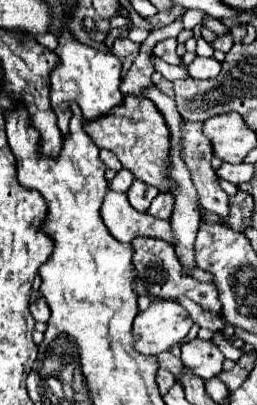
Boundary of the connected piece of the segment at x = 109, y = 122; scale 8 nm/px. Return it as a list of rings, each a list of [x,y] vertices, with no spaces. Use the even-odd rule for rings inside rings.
[[[126,95],[122,107],[114,107],[114,111],[110,111],[110,115],[102,115],[102,119],[94,121],[84,119],[82,125],[88,137],[100,149],[112,151],[120,159],[120,163],[134,173],[136,179],[158,187],[162,193],[170,191],[172,183],[166,179],[170,133],[164,123],[164,117],[156,111],[150,99],[144,99],[142,95]]]

